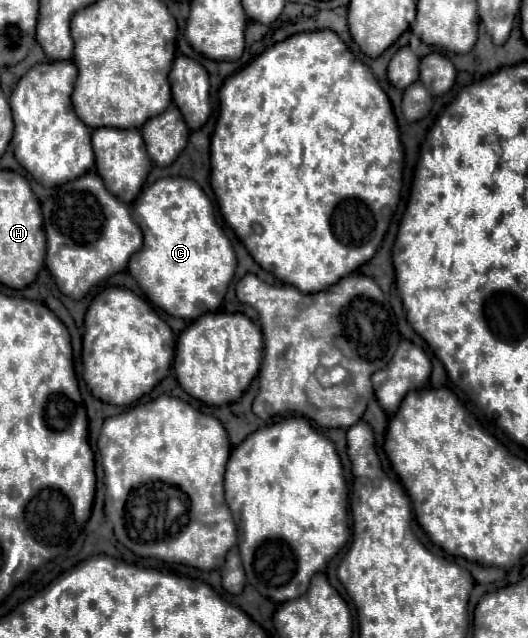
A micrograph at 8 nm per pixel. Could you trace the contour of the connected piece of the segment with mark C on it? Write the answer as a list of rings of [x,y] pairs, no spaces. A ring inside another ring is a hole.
[[[159,178],[155,184],[143,190],[141,198],[133,202],[133,218],[143,230],[143,248],[133,254],[129,262],[129,274],[135,278],[139,288],[147,294],[149,302],[165,310],[169,316],[183,320],[197,320],[201,314],[217,312],[229,282],[233,280],[237,258],[229,238],[217,226],[213,218],[213,206],[207,194],[191,178]]]

